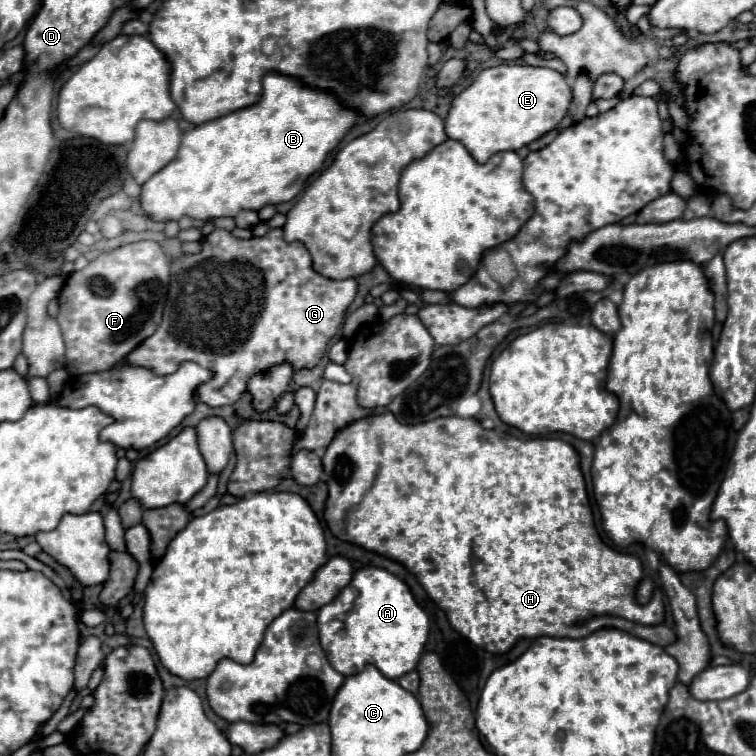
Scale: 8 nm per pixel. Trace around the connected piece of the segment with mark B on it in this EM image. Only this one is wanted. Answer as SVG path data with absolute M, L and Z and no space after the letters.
M271 72L263 78L263 96L257 104L195 126L183 134L177 158L141 186L141 210L155 222L177 222L183 216L209 220L235 216L239 210L257 212L267 204L277 206L289 202L301 192L305 180L323 166L327 154L341 142L357 118L357 112L345 110L331 94L307 88L295 78Z

